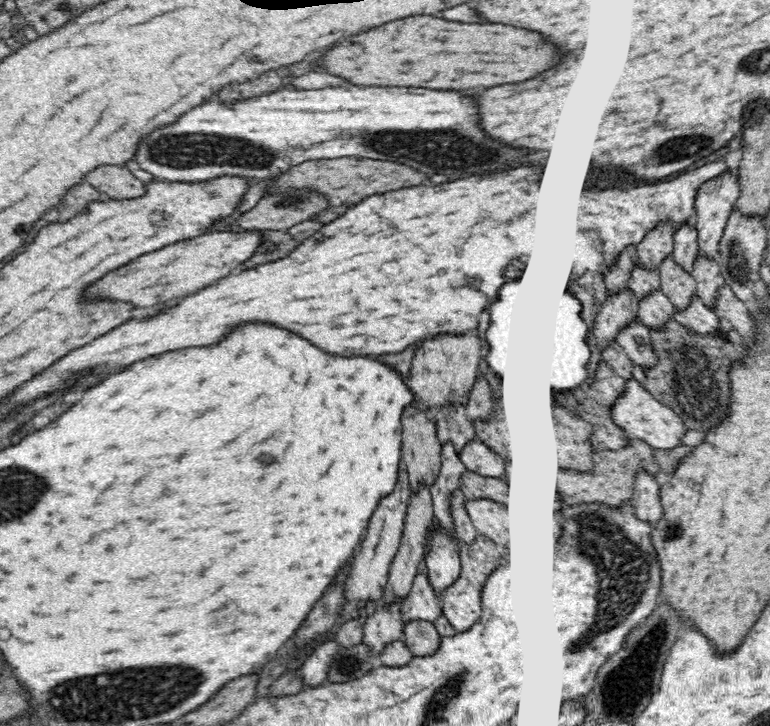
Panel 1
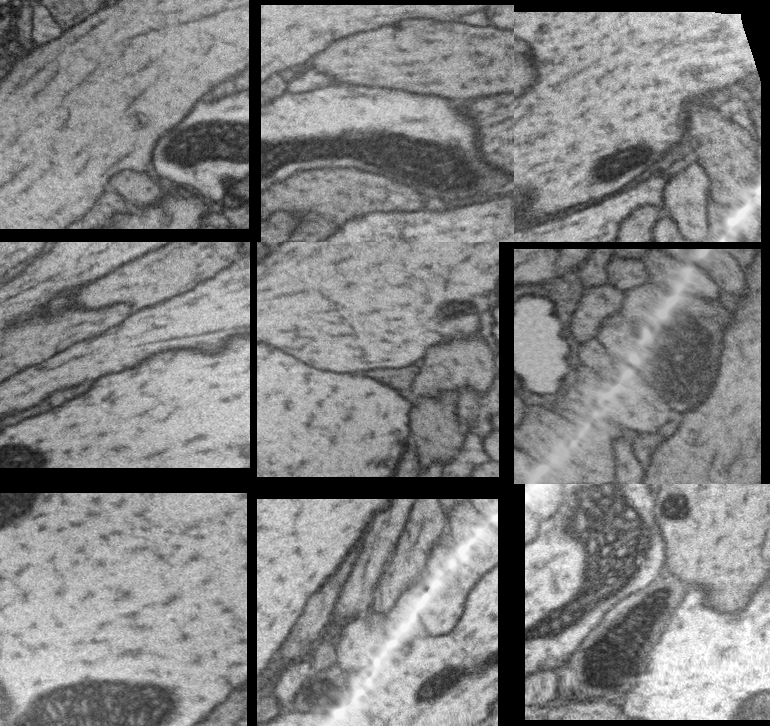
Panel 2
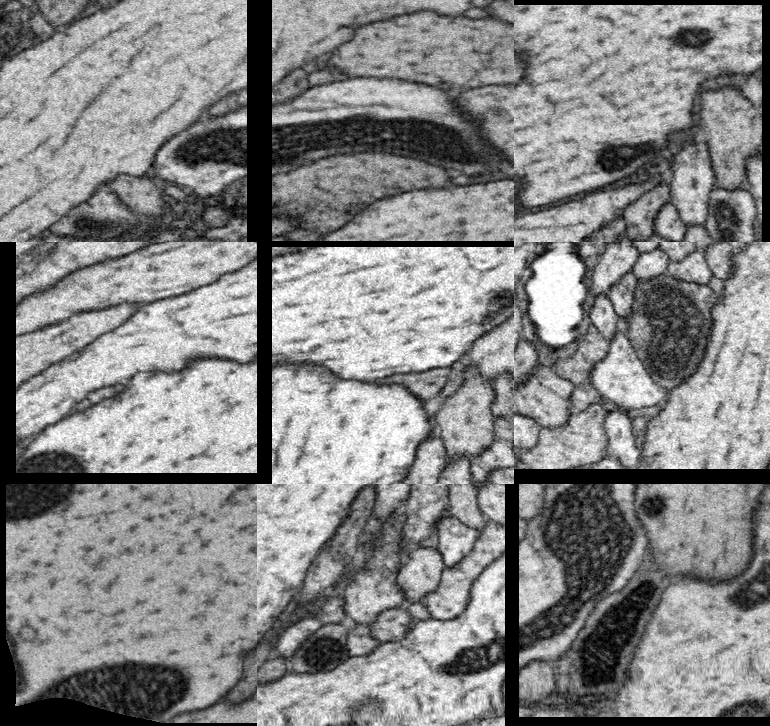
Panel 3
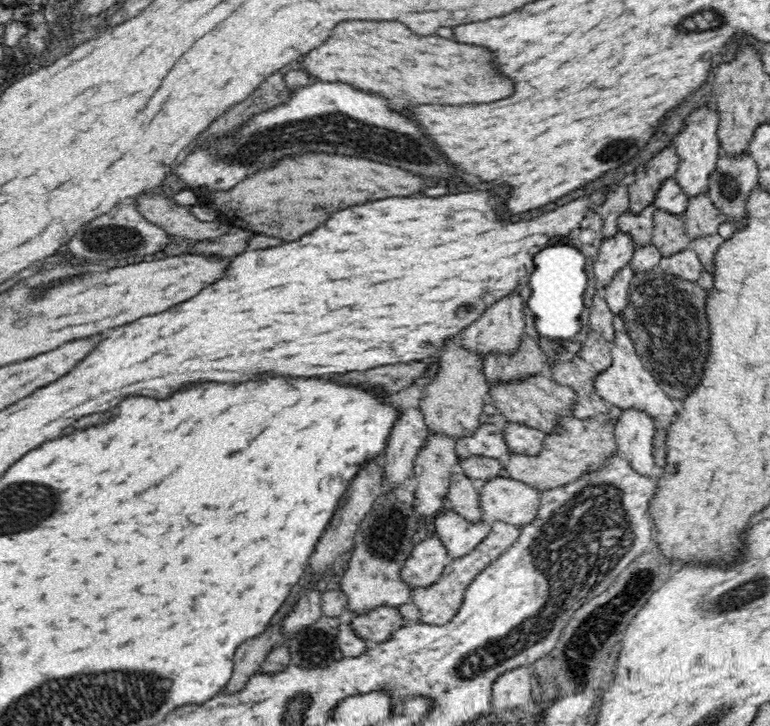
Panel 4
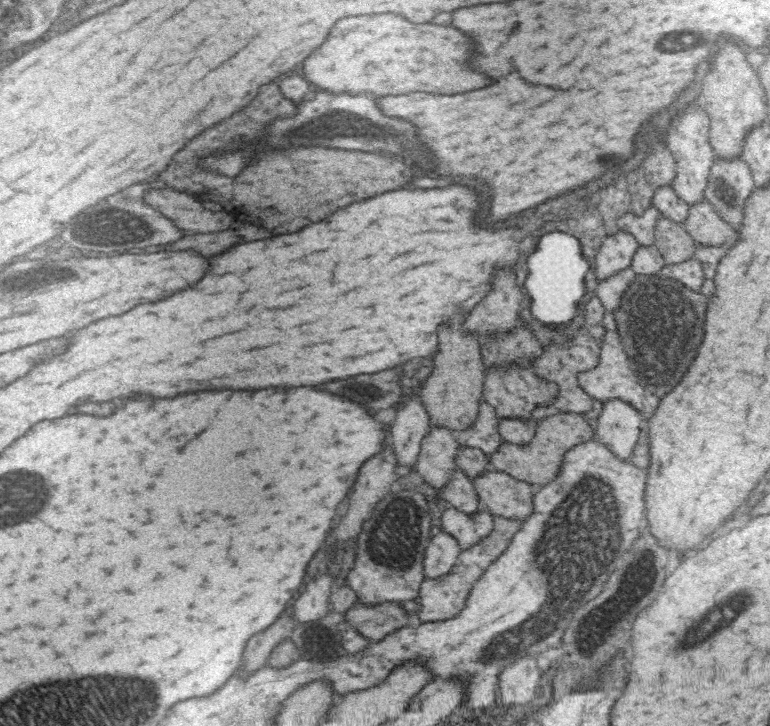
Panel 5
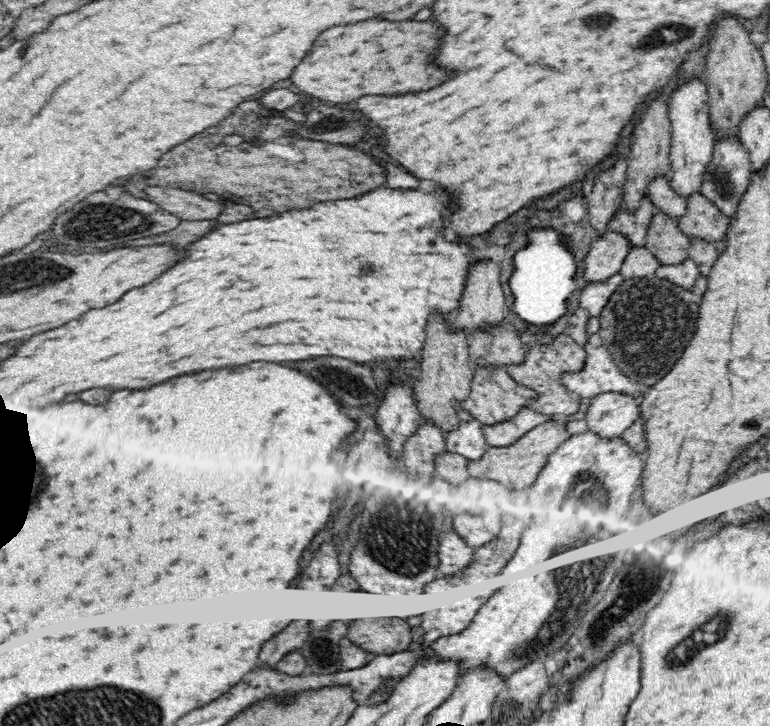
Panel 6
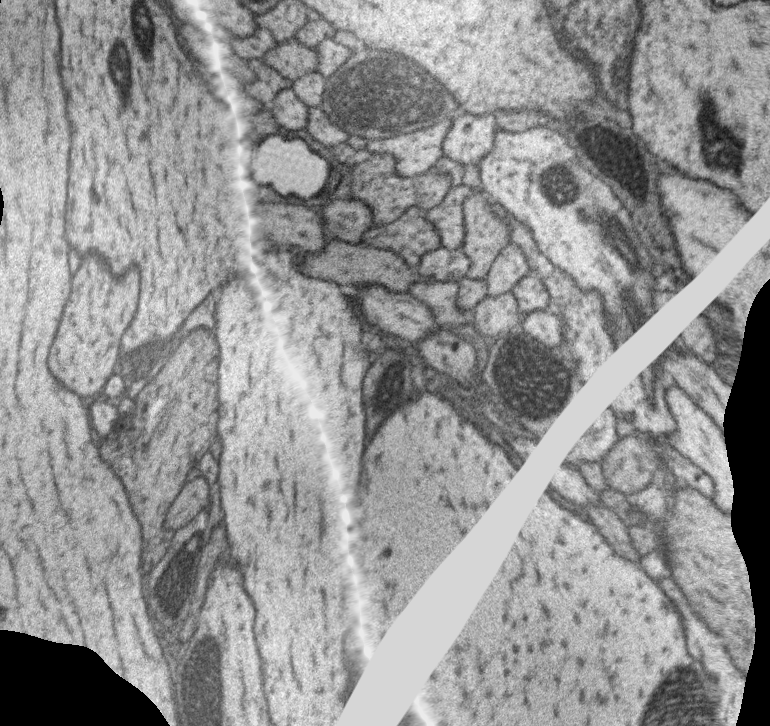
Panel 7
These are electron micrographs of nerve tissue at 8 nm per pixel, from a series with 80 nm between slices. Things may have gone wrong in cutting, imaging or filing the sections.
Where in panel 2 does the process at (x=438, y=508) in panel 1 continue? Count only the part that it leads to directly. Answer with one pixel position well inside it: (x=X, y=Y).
(x=472, y=454)

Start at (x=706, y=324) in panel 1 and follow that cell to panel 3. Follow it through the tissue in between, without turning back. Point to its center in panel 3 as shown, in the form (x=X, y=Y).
(x=694, y=270)

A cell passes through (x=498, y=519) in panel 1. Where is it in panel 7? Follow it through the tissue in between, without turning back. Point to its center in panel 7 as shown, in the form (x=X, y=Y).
(x=512, y=265)

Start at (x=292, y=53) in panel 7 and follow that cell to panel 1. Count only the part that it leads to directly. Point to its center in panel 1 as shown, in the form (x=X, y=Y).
(x=680, y=289)

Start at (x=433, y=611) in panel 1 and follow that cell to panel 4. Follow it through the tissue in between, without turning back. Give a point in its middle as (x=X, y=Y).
(x=428, y=560)

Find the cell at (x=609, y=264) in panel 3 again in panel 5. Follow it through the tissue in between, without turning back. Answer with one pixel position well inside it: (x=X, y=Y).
(x=616, y=254)

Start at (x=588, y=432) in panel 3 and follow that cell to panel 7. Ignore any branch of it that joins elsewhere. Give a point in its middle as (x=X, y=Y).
(x=489, y=232)

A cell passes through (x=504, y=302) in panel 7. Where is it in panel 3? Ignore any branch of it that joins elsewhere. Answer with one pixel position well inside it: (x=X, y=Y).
(x=464, y=494)

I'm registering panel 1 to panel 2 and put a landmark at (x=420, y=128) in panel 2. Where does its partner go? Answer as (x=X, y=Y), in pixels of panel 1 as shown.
(x=407, y=119)

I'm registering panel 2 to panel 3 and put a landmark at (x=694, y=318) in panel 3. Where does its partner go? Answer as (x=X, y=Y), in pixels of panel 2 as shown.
(x=699, y=330)

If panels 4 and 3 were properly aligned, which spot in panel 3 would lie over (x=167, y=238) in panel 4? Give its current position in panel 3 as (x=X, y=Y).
(x=157, y=228)

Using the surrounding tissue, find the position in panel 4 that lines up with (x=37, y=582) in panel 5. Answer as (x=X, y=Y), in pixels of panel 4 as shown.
(x=38, y=586)

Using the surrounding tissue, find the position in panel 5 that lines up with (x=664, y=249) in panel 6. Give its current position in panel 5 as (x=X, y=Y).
(x=667, y=241)

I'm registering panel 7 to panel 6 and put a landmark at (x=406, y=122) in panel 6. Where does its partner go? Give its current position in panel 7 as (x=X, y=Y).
(x=160, y=289)

